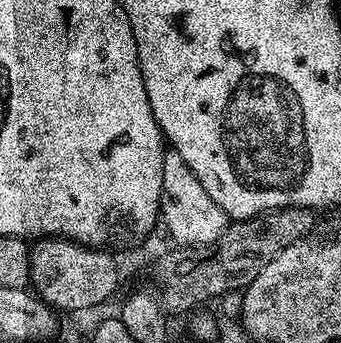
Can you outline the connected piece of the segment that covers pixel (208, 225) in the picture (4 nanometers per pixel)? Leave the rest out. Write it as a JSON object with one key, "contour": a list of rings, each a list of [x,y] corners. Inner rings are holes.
{"contour":[[[168,149],[164,152],[164,196],[160,199],[160,210],[162,212],[162,223],[168,226],[168,231],[180,243],[188,243],[184,245],[207,245],[212,243],[228,226],[230,219],[225,215],[224,210],[210,197],[210,193],[206,193],[206,189],[202,189],[202,181],[198,181],[198,177],[190,169],[190,165],[186,161],[182,161],[182,157],[175,149]]]}

